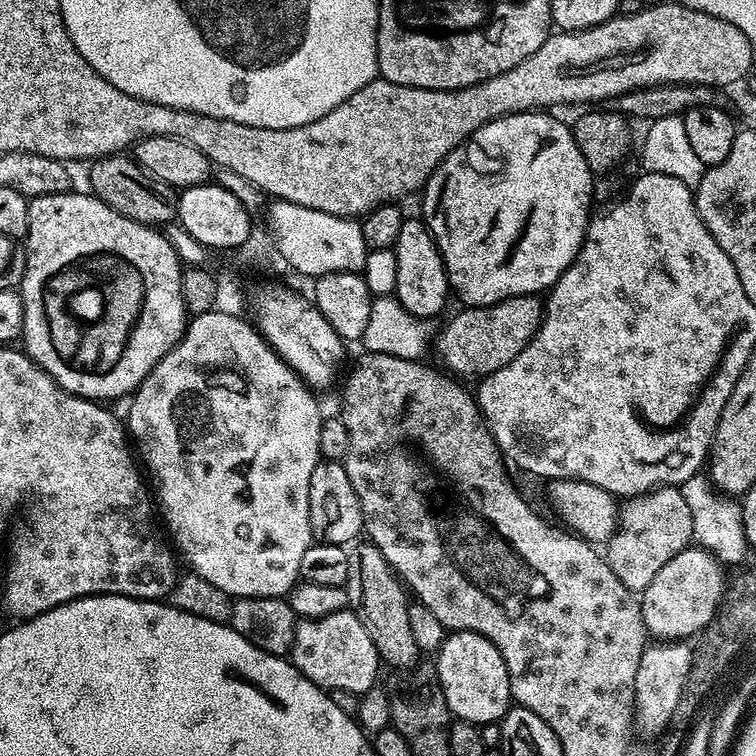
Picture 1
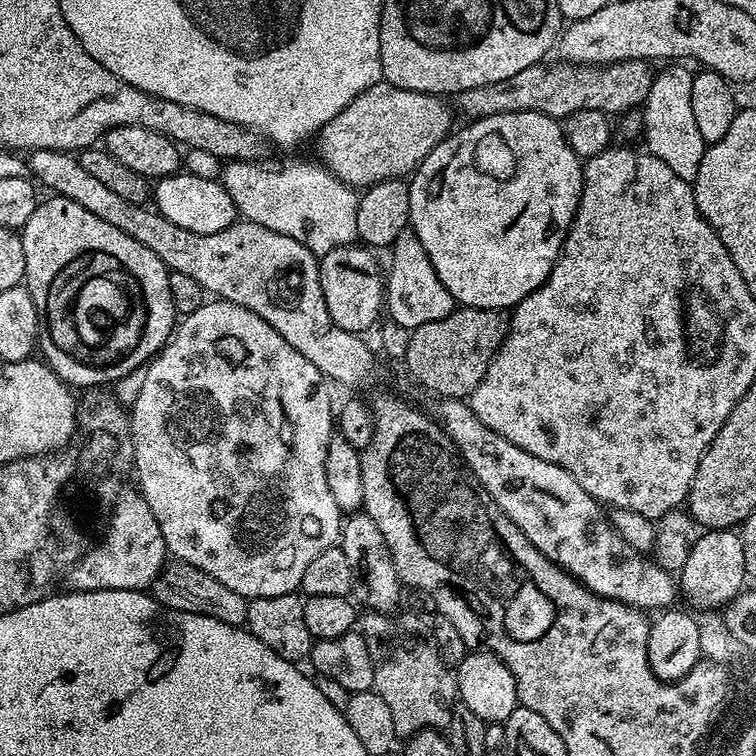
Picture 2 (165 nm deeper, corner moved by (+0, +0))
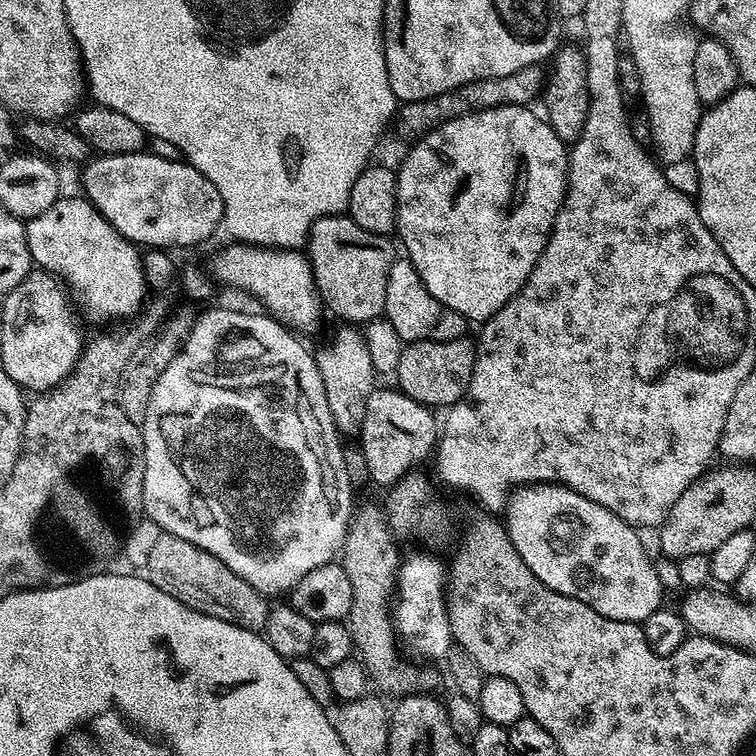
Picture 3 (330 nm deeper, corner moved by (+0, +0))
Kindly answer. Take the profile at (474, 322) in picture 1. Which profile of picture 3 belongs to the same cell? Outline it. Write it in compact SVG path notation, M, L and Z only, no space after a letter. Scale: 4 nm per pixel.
M461 338L450 342L413 340L403 345L394 380L399 391L414 398L414 402L429 406L451 406L466 394L474 374L475 361L476 345L471 339Z

